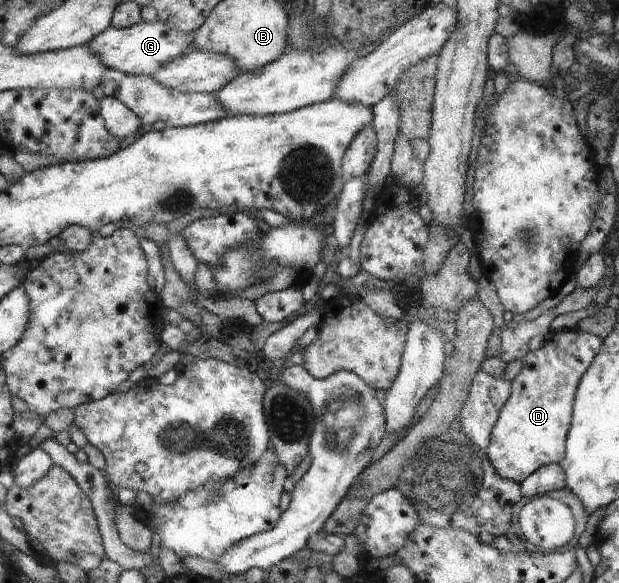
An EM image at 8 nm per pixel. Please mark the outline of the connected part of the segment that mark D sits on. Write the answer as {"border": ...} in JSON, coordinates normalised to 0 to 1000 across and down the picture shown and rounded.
{"border":[[[932,563],[911,571],[887,568],[884,573],[887,576],[879,581],[879,592],[872,599],[855,600],[847,611],[843,635],[826,654],[824,681],[808,703],[785,767],[785,777],[800,799],[801,811],[834,828],[843,828],[877,799],[901,798],[911,787],[914,748],[921,736],[926,691],[937,648],[950,636],[966,602],[974,599],[974,580],[943,571]]]}

